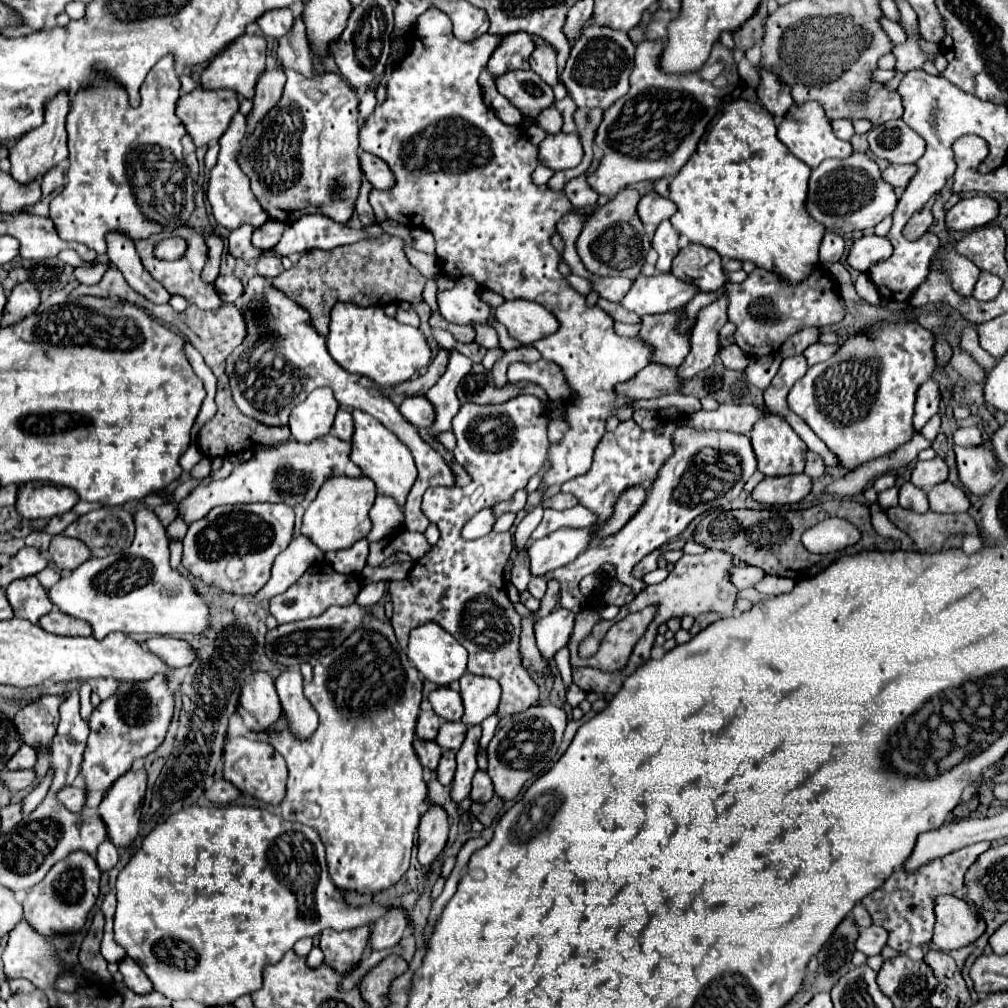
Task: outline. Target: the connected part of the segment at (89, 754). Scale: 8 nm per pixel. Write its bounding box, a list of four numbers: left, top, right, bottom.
[81,675,173,807]

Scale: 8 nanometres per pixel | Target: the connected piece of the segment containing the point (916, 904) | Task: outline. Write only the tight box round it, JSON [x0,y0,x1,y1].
[861,841,991,953]

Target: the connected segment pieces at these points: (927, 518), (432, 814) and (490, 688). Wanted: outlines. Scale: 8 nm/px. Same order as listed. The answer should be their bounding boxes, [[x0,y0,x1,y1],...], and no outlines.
[[887,507,979,551],[419,805,449,865],[459,673,501,725]]

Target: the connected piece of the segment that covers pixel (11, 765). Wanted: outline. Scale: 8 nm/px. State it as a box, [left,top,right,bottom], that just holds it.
[7,745,37,769]

